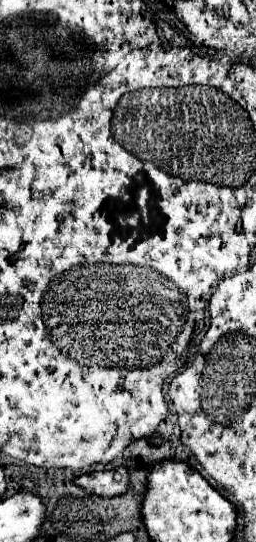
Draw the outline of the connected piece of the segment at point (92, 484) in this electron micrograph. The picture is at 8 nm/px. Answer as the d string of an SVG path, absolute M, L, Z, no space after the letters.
M125 469L123 471L123 479L121 481L115 481L113 479L113 473L111 471L97 471L97 473L91 473L91 475L81 475L75 479L75 485L83 487L85 491L89 493L95 493L99 497L115 497L115 495L121 495L125 493L127 485L129 485L129 475Z

